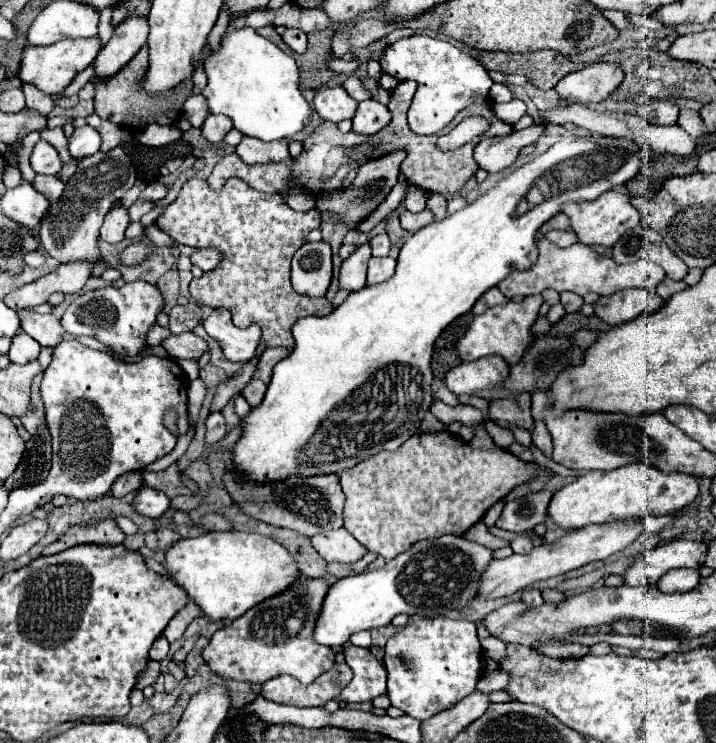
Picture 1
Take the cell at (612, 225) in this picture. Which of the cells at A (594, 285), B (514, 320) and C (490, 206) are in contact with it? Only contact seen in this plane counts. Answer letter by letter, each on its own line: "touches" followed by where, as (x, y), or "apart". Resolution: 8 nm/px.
A: touches (584, 243)
B: apart
C: touches (591, 199)

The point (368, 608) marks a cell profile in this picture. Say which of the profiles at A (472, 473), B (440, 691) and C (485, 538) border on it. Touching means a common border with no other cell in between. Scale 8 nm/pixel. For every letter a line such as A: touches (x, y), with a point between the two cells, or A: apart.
A: touches (423, 539)
B: touches (428, 617)
C: touches (477, 543)

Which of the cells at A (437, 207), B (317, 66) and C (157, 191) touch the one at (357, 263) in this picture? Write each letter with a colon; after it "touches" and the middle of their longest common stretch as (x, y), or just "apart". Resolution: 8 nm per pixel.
A: apart
B: apart
C: apart

